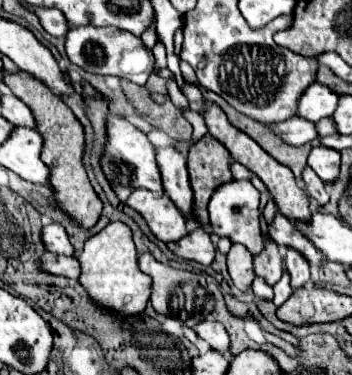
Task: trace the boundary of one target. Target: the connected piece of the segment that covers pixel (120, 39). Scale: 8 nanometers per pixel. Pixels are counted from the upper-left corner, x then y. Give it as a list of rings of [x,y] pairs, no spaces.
[[[78,26],[70,28],[66,32],[66,54],[72,64],[84,68],[86,72],[94,74],[112,74],[124,80],[130,80],[138,86],[144,86],[148,76],[152,74],[154,66],[154,56],[148,48],[144,48],[142,40],[136,38],[134,34],[128,34],[124,30],[118,30],[114,26],[106,28],[96,28],[96,26]]]

